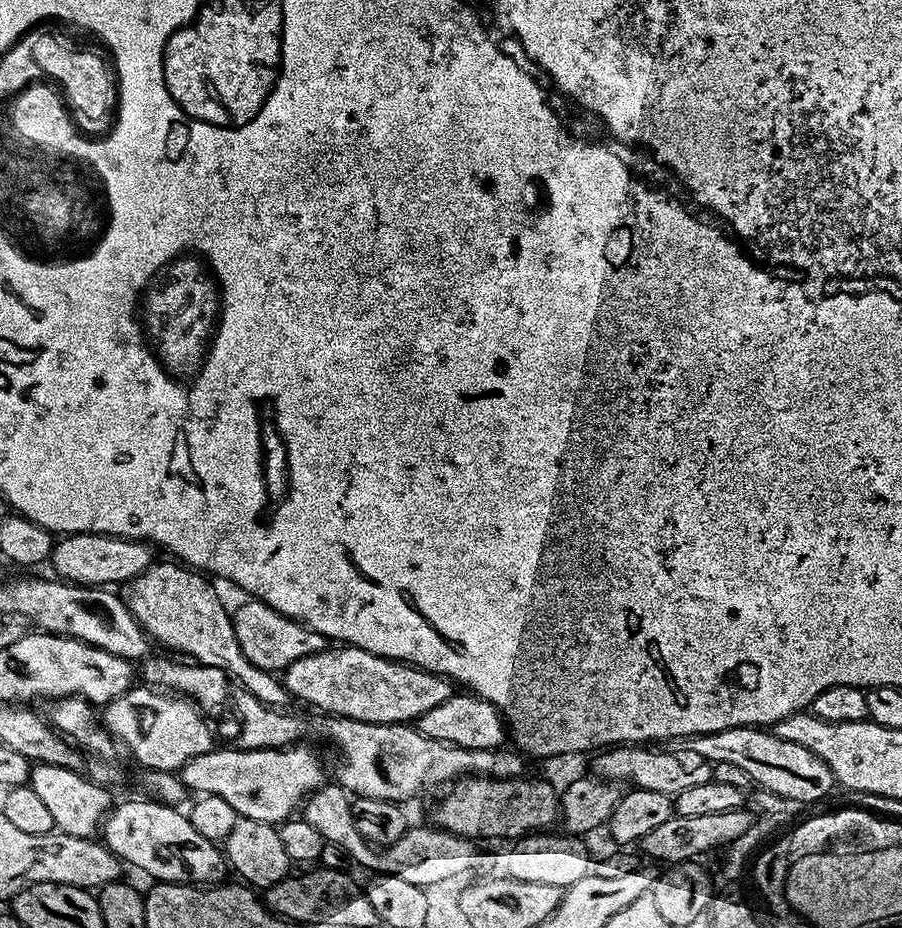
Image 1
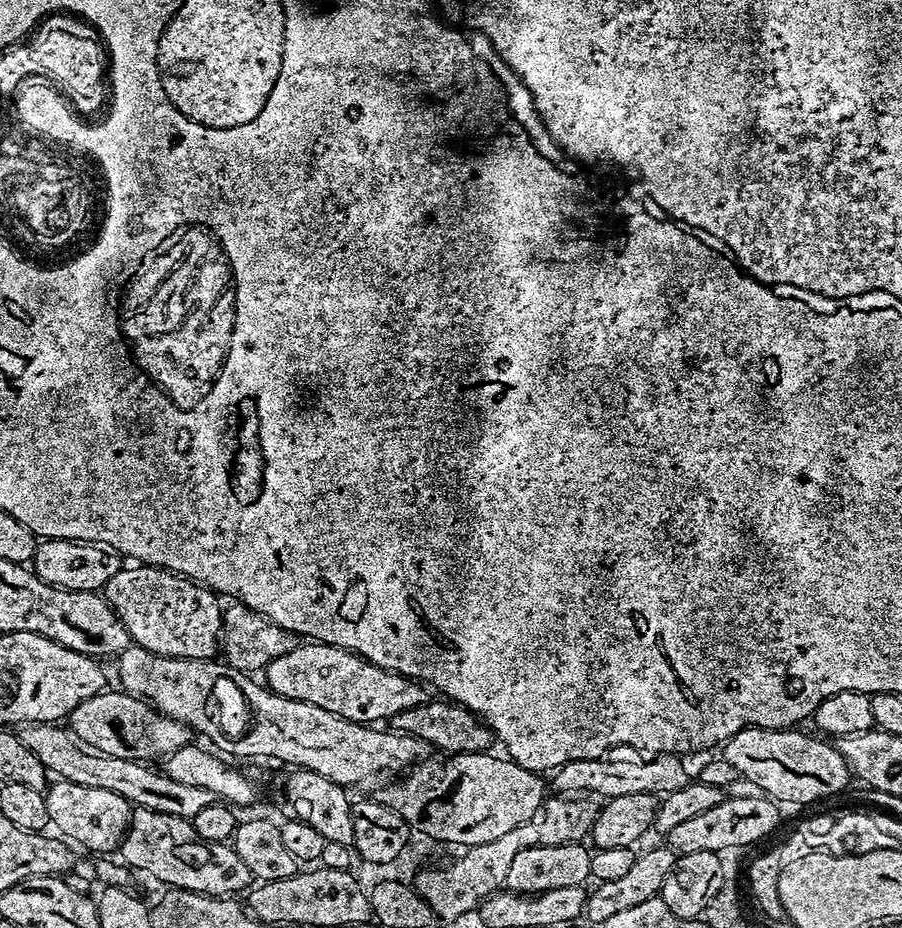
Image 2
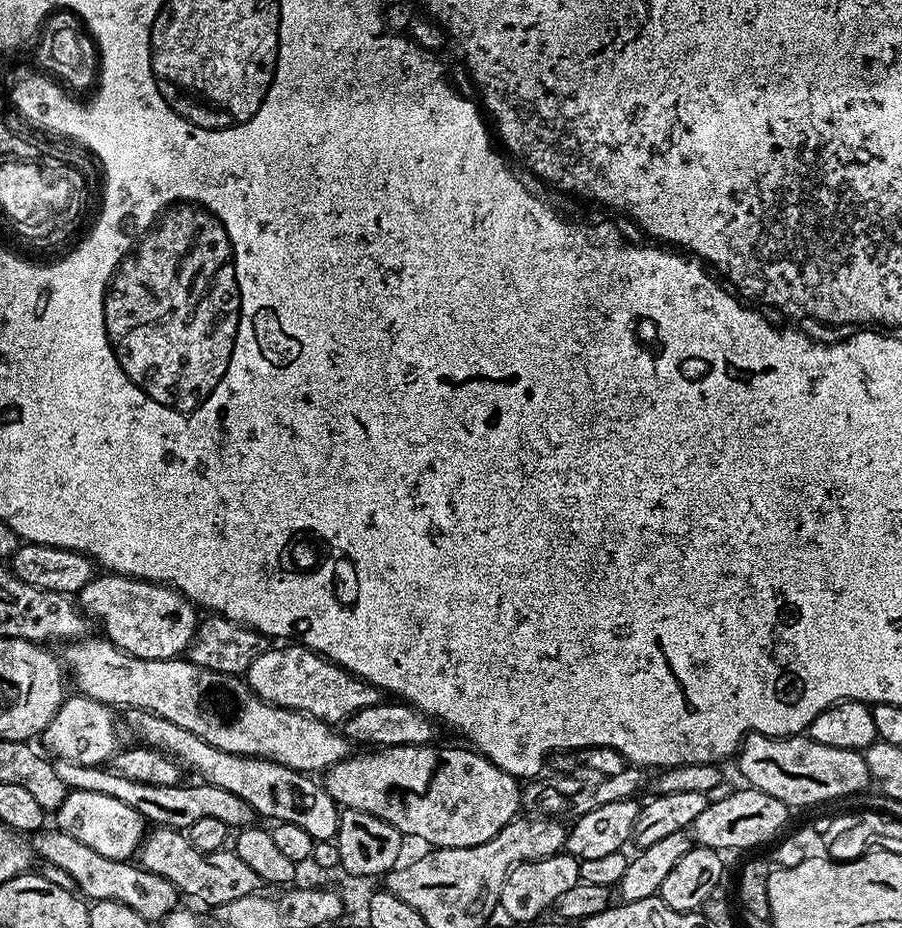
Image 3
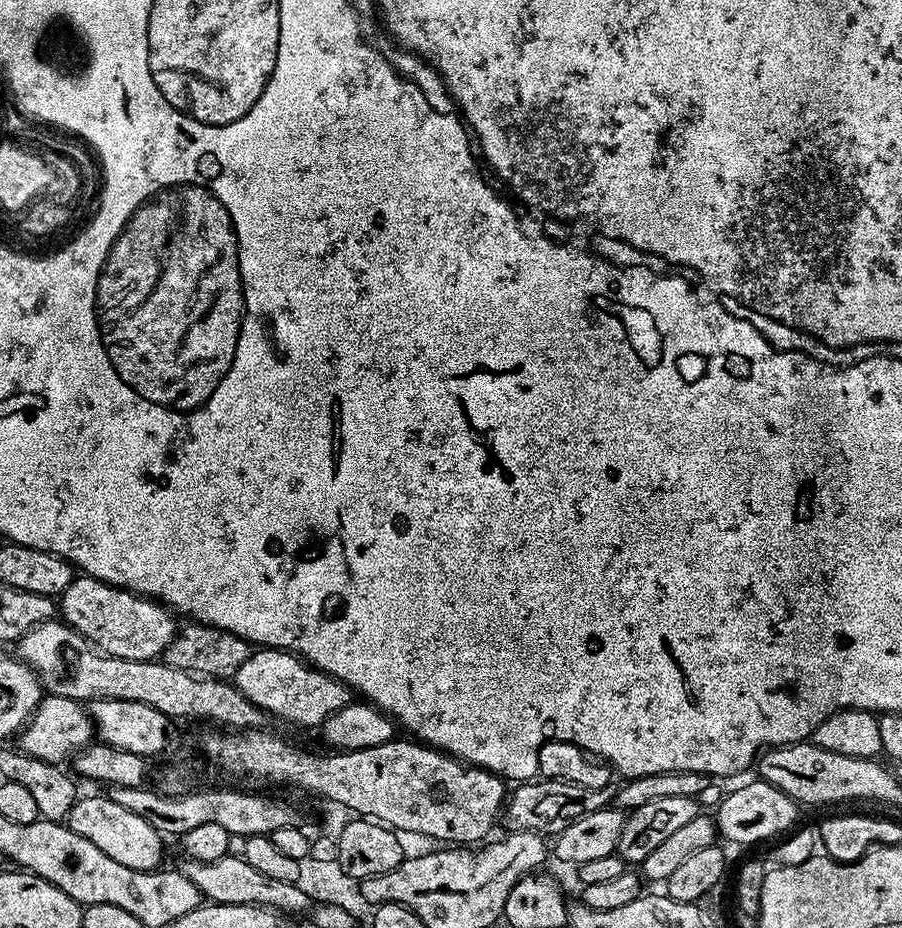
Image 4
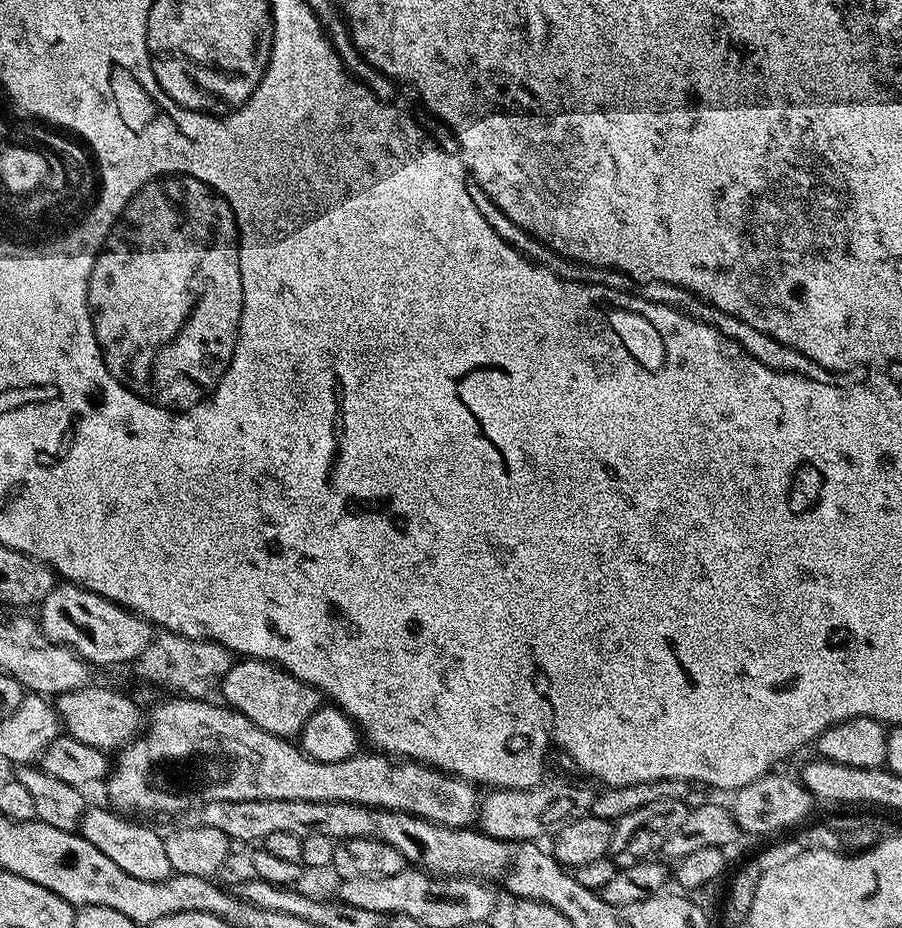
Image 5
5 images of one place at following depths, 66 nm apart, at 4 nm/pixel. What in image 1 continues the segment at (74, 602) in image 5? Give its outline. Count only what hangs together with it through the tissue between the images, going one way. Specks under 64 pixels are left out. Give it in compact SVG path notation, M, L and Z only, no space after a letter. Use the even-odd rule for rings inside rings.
M179 562L168 563L172 564L153 563L152 567L147 568L145 572L138 574L123 585L122 599L133 619L140 625L140 631L148 637L149 641L156 643L157 640L162 647L169 648L172 651L169 653L184 654L186 656L183 657L191 658L197 664L214 666L215 669L222 670L268 707L277 710L289 707L292 699L289 692L285 690L283 683L273 673L264 672L254 666L242 654L242 648L238 646L238 640L234 638L234 628L229 609L224 609L224 604L220 601L219 594L212 589L213 581L207 575L201 574L199 571Z

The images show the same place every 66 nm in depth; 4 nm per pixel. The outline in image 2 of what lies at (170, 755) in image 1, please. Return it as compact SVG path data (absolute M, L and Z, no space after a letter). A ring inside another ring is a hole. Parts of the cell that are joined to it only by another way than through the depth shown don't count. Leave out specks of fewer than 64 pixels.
M105 690L86 698L86 702L70 713L70 732L81 745L103 756L156 762L185 748L190 742L190 730L182 722L171 720L136 696L130 696L122 690L115 691Z

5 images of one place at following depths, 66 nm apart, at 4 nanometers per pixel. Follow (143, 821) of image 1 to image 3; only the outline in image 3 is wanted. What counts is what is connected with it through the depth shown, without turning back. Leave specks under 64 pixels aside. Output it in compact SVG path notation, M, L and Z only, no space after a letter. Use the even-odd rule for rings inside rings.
M155 827L144 838L138 853L141 867L148 872L166 878L176 891L185 896L193 896L204 904L219 906L226 902L234 902L246 894L261 891L262 882L242 858L234 850L203 852L191 843L183 831L174 828Z

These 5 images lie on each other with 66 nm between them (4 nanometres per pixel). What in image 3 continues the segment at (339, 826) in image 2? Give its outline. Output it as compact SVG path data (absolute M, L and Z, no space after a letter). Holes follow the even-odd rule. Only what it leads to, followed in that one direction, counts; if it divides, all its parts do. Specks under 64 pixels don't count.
M136 710L131 716L133 730L144 739L141 741L147 747L171 756L177 764L198 775L195 777L203 783L222 786L222 790L238 794L238 798L245 800L257 817L265 816L268 822L302 826L302 830L306 830L306 834L310 834L313 841L335 841L341 809L334 802L334 798L330 798L319 779L313 778L307 772L276 764L271 758L223 752L210 746L210 742L202 742L198 734L190 734L190 730L182 730L182 726L174 726L174 722L166 722L166 718L158 718L149 712Z

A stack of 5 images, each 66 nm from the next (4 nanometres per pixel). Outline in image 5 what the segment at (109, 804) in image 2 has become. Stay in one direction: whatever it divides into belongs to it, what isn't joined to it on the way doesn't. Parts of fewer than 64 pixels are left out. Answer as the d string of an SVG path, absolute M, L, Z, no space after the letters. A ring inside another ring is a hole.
M108 806L89 807L84 813L78 832L86 838L86 842L90 842L90 846L94 846L94 850L102 850L102 854L106 854L106 858L110 858L114 866L126 870L126 874L131 874L134 878L142 878L142 882L168 879L174 871L171 868L170 857L166 855L164 836L144 824L135 824L132 820L135 819Z

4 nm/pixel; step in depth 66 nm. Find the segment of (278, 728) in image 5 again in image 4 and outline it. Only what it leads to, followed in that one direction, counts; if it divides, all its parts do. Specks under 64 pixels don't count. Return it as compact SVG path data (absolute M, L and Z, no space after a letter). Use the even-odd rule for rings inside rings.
M260 648L253 651L250 658L246 658L246 663L236 671L234 677L236 689L239 690L250 701L255 708L269 717L277 716L280 720L285 720L288 724L297 724L300 728L312 728L323 725L324 719L338 710L342 706L350 703L349 689L344 683L335 680L333 676L328 676L318 668L309 666L301 657L294 652L283 652L280 648Z

